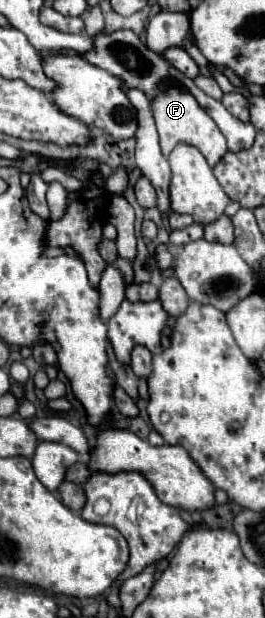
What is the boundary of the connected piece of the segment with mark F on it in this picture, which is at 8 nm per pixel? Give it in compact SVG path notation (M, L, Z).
M165 80L159 84L159 94L153 96L151 100L151 108L153 108L153 116L157 122L157 130L159 130L159 138L161 138L161 148L163 154L169 156L171 150L185 142L185 144L193 144L201 150L201 154L205 156L205 160L209 162L209 166L215 166L227 152L227 142L225 136L221 134L221 130L217 128L217 124L209 118L209 114L197 104L197 100L193 98L193 94L179 82L175 80Z

